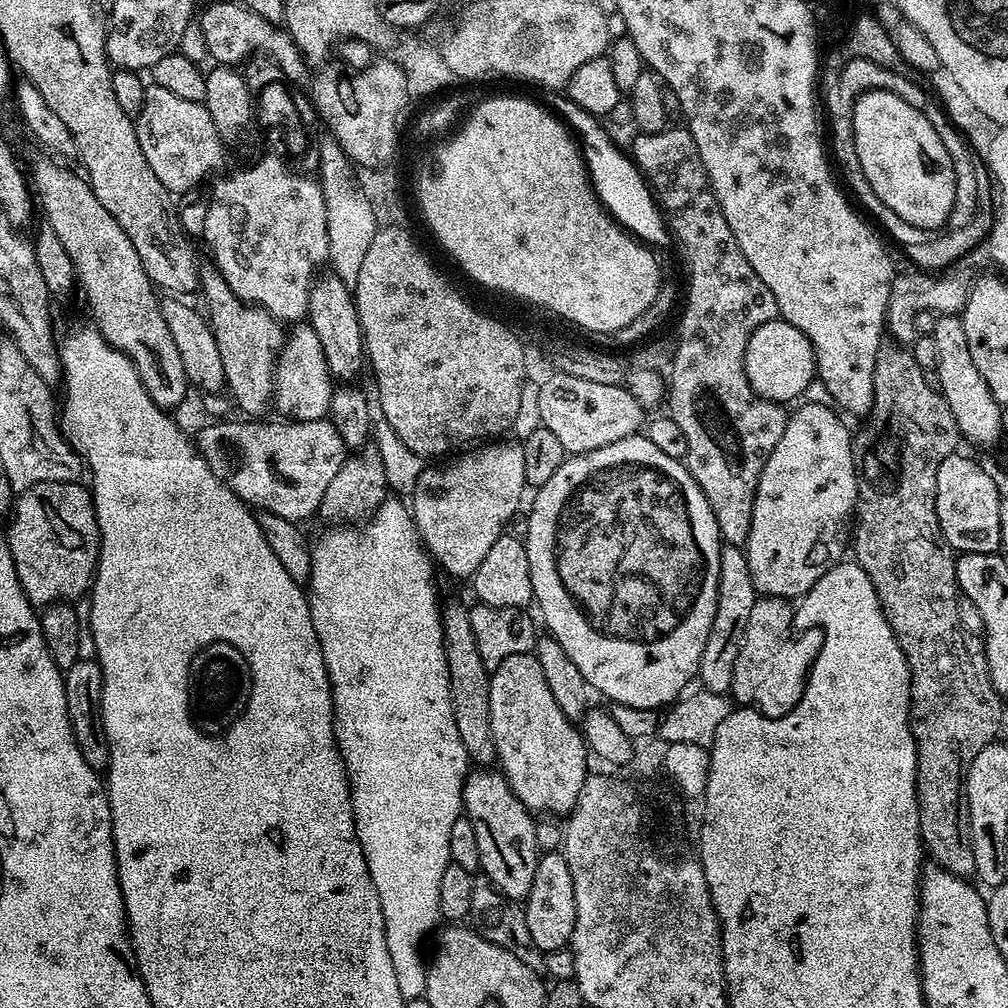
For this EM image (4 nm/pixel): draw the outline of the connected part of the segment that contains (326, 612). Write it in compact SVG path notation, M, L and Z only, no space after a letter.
M386 498L380 503L380 507L372 513L367 521L368 536L363 536L360 532L355 532L352 526L336 526L333 532L324 532L312 544L312 575L308 577L307 592L308 604L310 606L310 618L314 622L314 630L318 634L318 642L322 650L322 658L326 662L326 670L328 671L328 681L332 687L332 720L334 721L334 730L336 731L336 745L344 759L346 766L346 774L348 775L348 784L352 787L352 813L354 814L354 822L356 823L356 840L362 846L364 857L368 863L370 870L370 878L374 882L374 886L378 890L378 902L382 902L382 918L384 919L384 933L386 934L386 946L390 950L390 958L394 962L394 974L398 978L398 994L402 994L404 1001L421 999L426 990L426 978L428 977L428 964L426 963L426 952L424 956L424 939L432 932L432 927L436 923L441 923L440 907L438 906L438 889L442 882L442 874L446 870L446 866L450 863L452 856L450 850L450 832L454 827L456 819L462 816L464 806L464 777L470 771L470 761L466 750L462 746L462 738L458 734L458 726L454 723L454 714L452 713L452 699L450 698L450 678L448 677L448 667L446 666L446 654L444 653L444 635L442 634L442 626L440 625L440 614L442 611L442 599L436 593L436 572L433 561L424 551L420 542L420 536L416 532L416 523L412 520L412 514L407 503L404 504L400 500L392 500Z

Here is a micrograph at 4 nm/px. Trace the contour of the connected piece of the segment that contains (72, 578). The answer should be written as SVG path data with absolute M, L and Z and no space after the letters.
M74 480L38 482L38 486L23 489L15 497L10 519L7 521L9 524L6 535L18 582L26 598L37 609L43 610L50 604L79 601L83 597L80 595L83 592L85 595L92 587L96 561L100 559L100 531L91 491L82 485L83 483Z

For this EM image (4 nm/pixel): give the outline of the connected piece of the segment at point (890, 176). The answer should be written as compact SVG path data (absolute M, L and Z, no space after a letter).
M886 90L864 92L857 96L854 106L854 146L862 174L866 174L866 182L874 194L878 194L878 198L882 198L882 202L902 218L902 222L910 222L910 226L925 230L940 230L948 224L956 193L954 166L942 138L938 138L938 130L930 126L924 111L915 109L898 94Z

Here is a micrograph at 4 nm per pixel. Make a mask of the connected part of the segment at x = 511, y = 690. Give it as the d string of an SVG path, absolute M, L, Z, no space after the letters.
M514 654L514 658L506 658L502 666L491 669L488 681L490 730L496 747L498 768L507 778L512 793L519 798L522 806L526 806L533 814L542 812L540 814L551 814L560 818L571 813L578 802L578 796L582 794L584 781L590 775L590 751L581 729L568 720L566 714L562 714L558 702L554 702L554 694L550 694L550 686L546 686L546 678L542 678L542 666L536 661L535 655Z

